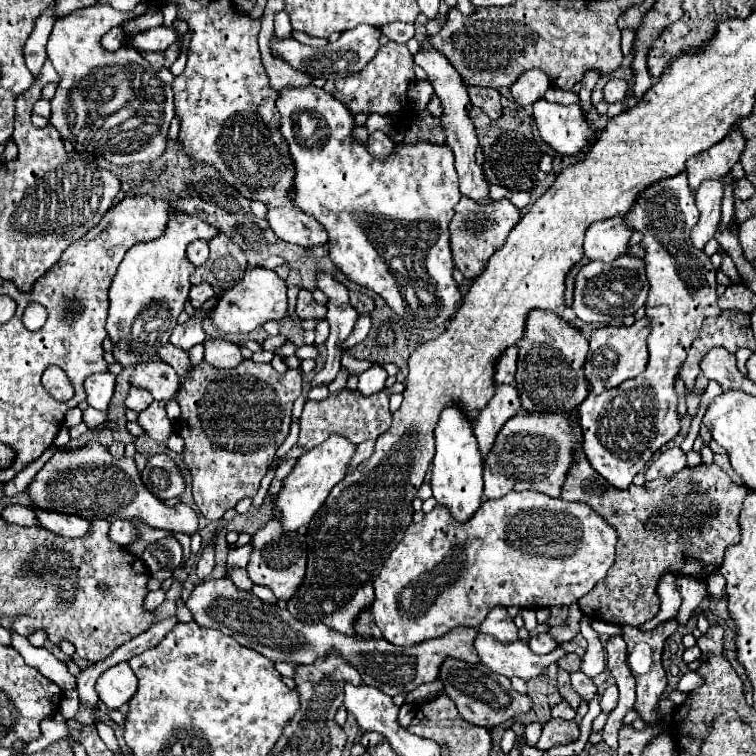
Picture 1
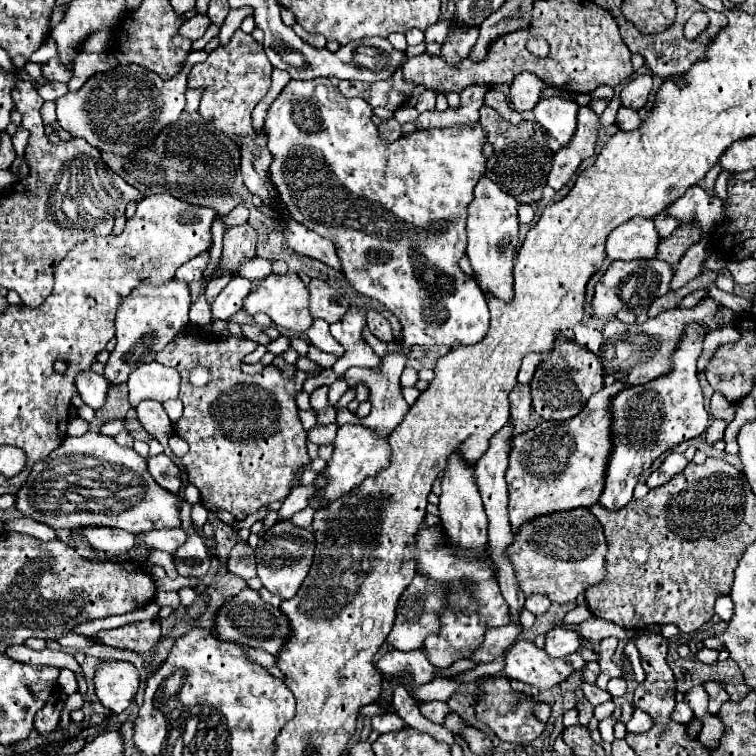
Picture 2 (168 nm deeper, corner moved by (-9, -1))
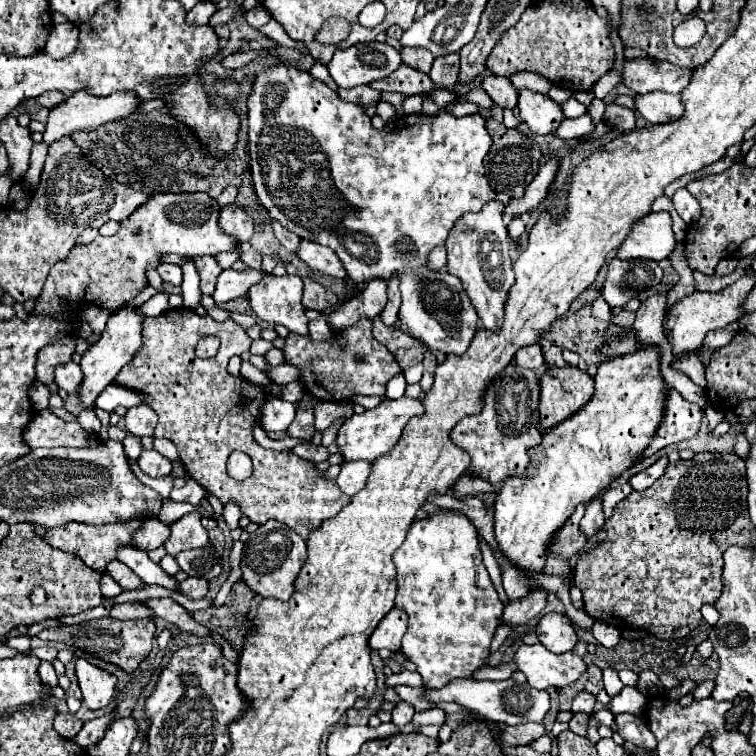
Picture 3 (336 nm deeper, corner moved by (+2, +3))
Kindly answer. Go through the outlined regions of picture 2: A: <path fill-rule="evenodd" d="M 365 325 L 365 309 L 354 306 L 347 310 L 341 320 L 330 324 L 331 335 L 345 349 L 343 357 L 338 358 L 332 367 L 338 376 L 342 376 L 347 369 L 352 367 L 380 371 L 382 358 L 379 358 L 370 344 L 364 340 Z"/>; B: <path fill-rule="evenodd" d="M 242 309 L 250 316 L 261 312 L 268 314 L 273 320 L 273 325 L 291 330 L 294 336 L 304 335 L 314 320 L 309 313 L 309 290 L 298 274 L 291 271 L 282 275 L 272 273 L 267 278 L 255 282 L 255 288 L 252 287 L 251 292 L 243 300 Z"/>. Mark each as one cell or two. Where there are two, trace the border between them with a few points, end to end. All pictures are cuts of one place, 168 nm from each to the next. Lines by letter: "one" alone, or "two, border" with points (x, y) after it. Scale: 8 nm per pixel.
A: one
B: one

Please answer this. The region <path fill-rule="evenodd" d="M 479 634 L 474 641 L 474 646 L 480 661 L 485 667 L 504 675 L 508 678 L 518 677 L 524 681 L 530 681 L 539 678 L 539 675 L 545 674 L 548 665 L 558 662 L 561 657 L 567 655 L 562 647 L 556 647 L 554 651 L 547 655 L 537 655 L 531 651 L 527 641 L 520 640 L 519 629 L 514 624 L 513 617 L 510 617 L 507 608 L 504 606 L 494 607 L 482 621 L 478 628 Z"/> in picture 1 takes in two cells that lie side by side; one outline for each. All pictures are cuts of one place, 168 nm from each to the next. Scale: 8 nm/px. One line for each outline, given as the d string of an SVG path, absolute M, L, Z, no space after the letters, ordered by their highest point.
M504 606L494 607L482 621L478 628L479 633L493 635L499 641L506 643L519 639L519 629L514 624L513 617L510 617L507 608Z
M485 633L477 635L474 646L485 667L499 675L518 677L527 682L545 674L548 665L567 655L560 646L547 655L537 655L528 642L520 638L506 643Z

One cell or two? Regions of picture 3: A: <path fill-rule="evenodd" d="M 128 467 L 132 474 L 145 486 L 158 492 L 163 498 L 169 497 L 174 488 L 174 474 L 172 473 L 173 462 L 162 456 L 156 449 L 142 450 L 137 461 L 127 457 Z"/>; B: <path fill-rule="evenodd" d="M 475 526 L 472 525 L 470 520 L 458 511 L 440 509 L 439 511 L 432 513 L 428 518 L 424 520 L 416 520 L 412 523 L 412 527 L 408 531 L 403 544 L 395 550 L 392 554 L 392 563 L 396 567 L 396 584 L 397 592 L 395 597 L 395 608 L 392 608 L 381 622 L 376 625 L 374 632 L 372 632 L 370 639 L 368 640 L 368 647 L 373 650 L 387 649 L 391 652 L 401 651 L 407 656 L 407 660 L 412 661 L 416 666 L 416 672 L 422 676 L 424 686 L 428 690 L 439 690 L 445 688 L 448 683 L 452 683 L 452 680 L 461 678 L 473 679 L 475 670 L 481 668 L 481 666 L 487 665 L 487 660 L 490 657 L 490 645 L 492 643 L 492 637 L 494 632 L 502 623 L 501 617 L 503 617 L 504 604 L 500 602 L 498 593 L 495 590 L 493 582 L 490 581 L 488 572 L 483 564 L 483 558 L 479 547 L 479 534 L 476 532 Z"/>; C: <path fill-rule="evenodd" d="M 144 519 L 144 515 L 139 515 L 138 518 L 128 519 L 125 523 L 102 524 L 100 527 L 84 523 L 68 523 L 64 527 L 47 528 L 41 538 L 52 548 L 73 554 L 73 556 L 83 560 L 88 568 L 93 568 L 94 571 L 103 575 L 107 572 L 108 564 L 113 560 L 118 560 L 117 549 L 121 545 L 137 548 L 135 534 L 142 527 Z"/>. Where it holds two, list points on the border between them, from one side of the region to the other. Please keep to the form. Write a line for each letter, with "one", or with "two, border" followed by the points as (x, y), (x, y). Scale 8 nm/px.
A: two, border (137, 461), (137, 465), (152, 477), (170, 474)
B: two, border (395, 607), (398, 607), (407, 619), (407, 627), (400, 641), (401, 650)
C: one

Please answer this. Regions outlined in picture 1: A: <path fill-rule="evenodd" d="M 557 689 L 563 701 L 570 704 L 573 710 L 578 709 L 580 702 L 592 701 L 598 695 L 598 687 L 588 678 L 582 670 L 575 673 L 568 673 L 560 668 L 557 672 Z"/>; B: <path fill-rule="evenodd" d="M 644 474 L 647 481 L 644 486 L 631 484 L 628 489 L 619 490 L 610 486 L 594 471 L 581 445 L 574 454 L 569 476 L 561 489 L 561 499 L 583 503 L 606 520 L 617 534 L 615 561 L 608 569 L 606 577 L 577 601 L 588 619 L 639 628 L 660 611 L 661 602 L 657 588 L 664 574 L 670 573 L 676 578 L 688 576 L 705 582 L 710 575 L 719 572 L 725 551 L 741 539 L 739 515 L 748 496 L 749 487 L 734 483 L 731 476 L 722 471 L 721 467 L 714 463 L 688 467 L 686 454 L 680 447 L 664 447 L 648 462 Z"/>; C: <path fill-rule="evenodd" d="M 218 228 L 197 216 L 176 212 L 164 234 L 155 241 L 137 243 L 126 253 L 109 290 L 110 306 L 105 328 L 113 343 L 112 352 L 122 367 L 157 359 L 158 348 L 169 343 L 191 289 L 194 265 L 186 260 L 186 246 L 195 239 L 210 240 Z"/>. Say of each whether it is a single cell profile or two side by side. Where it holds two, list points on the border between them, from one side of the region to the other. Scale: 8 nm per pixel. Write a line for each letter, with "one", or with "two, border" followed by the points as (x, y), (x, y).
A: two, border (571, 674), (569, 676), (571, 686), (583, 699)
B: two, border (687, 466), (684, 466), (669, 477), (658, 477), (647, 481)
C: one

